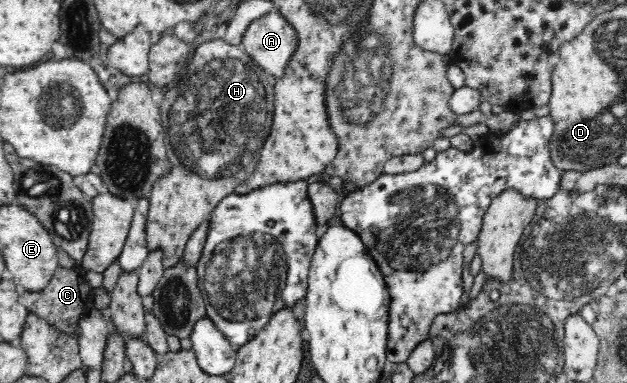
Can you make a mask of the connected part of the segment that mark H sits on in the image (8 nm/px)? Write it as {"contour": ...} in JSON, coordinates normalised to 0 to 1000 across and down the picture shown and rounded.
{"contour":[[[359,102],[321,115],[311,131],[306,162],[298,170],[297,191],[271,225],[254,272],[274,441],[246,478],[236,509],[231,632],[238,655],[255,650],[262,702],[271,702],[287,681],[297,632],[354,520],[400,465],[432,339],[439,287],[437,225],[427,214],[427,191],[411,175],[388,128],[386,117],[367,117]]]}

